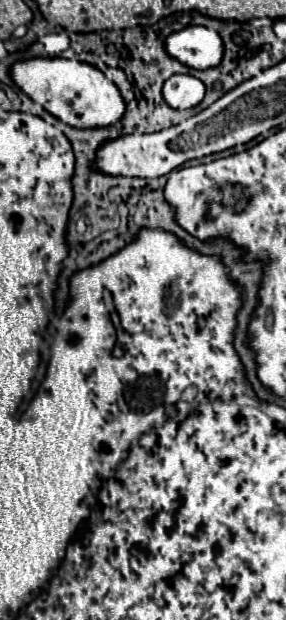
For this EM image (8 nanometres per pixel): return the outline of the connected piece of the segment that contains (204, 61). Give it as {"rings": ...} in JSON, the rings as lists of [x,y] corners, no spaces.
{"rings":[[[192,25],[178,33],[172,33],[166,39],[166,51],[186,67],[204,71],[218,67],[224,55],[224,45],[216,31]]]}

